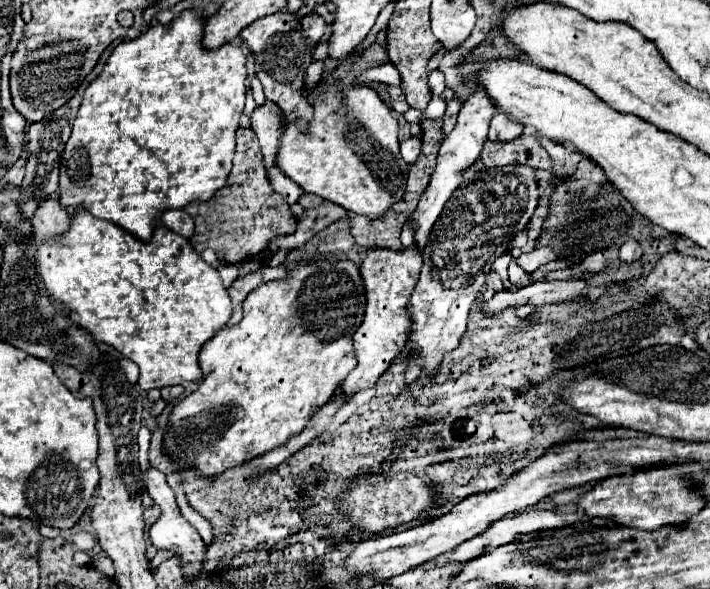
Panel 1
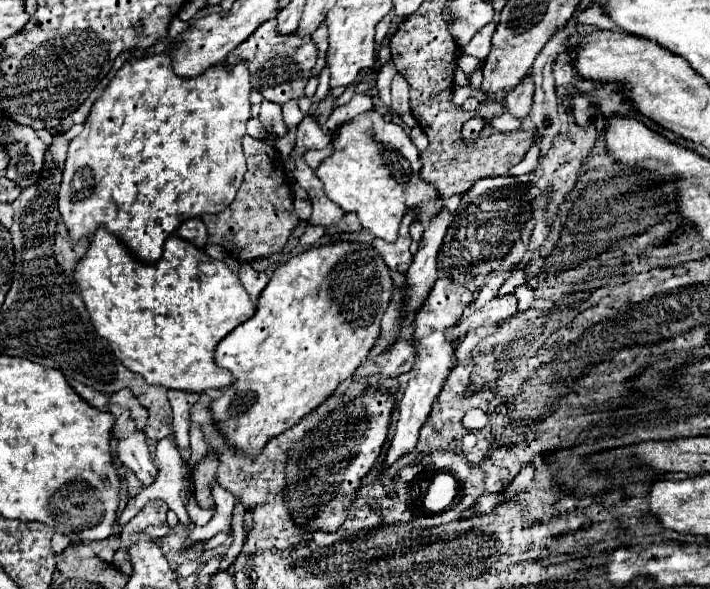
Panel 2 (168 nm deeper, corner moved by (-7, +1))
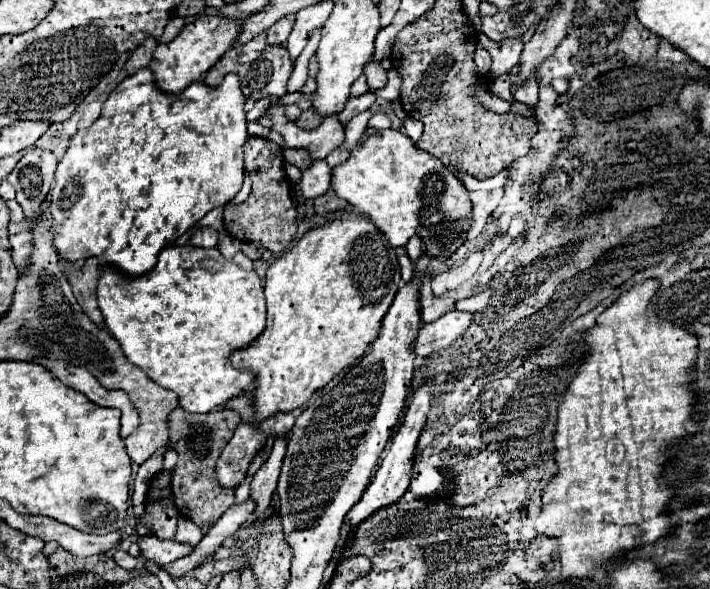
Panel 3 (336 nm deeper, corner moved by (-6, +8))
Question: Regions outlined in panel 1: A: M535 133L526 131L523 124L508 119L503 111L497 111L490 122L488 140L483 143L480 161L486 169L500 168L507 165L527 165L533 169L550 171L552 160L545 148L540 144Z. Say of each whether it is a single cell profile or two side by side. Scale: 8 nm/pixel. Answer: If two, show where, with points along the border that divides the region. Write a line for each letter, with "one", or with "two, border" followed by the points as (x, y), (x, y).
A: two, border (526, 131), (504, 142), (488, 139)

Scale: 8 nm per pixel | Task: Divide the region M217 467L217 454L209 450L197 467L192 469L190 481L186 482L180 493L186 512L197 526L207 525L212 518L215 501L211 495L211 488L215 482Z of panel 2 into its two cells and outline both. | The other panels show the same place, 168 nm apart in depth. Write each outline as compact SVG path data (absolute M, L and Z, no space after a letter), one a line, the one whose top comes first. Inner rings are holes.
M209 450L205 458L192 469L190 481L193 482L193 494L197 504L205 509L215 508L215 501L211 495L211 488L215 482L218 467L217 454Z
M186 482L185 487L180 493L180 498L186 507L186 512L192 519L192 522L197 526L207 525L208 521L212 518L213 509L205 509L197 504L193 494L193 482Z

